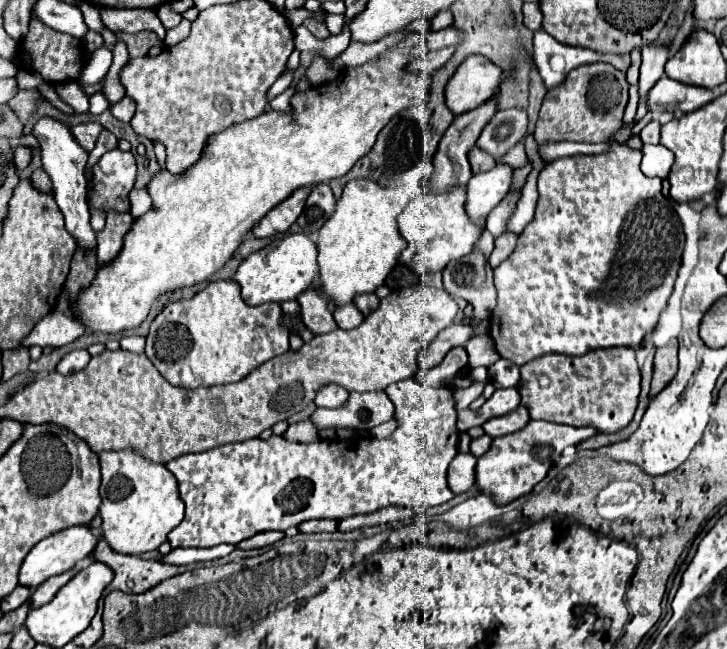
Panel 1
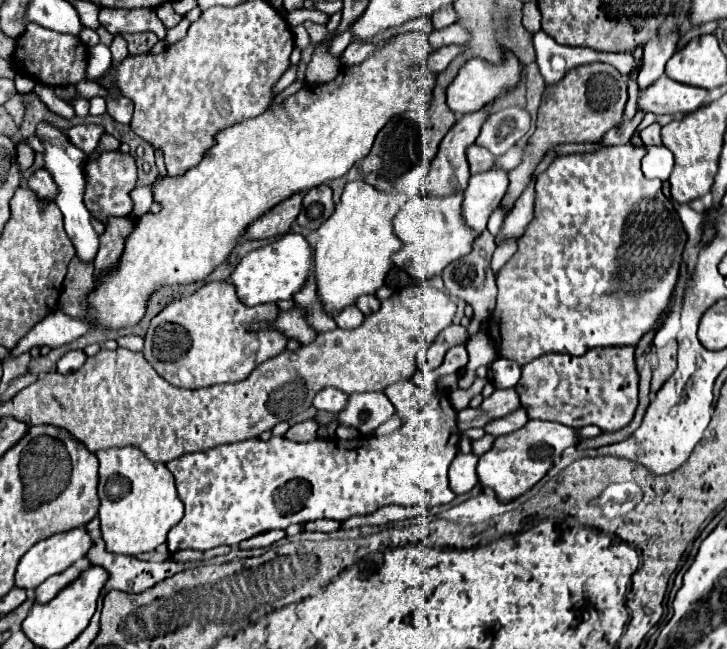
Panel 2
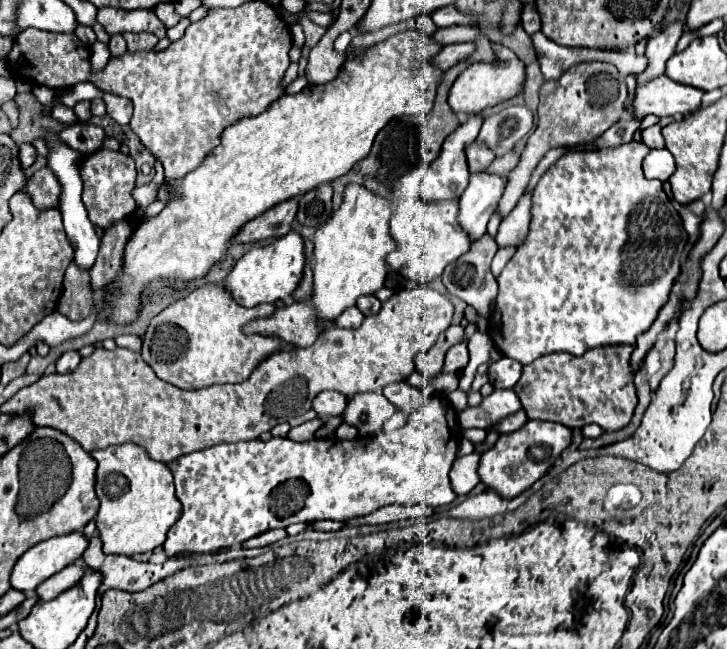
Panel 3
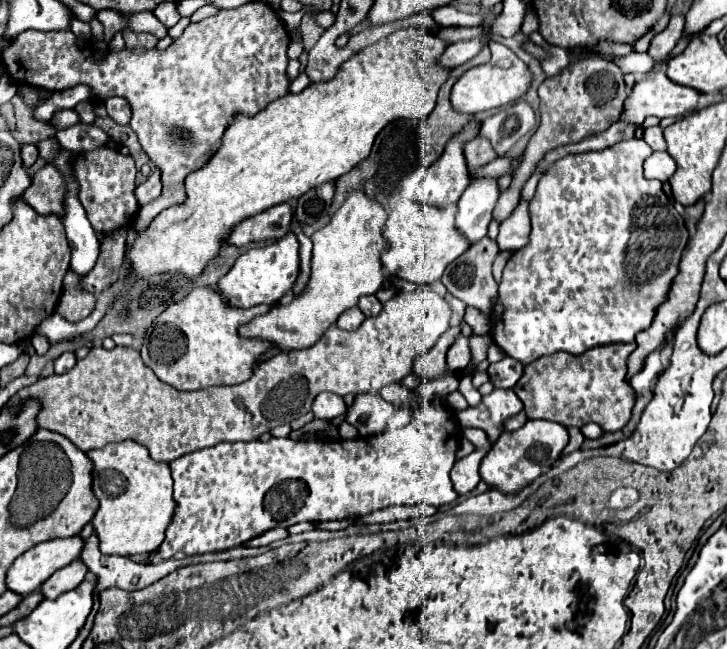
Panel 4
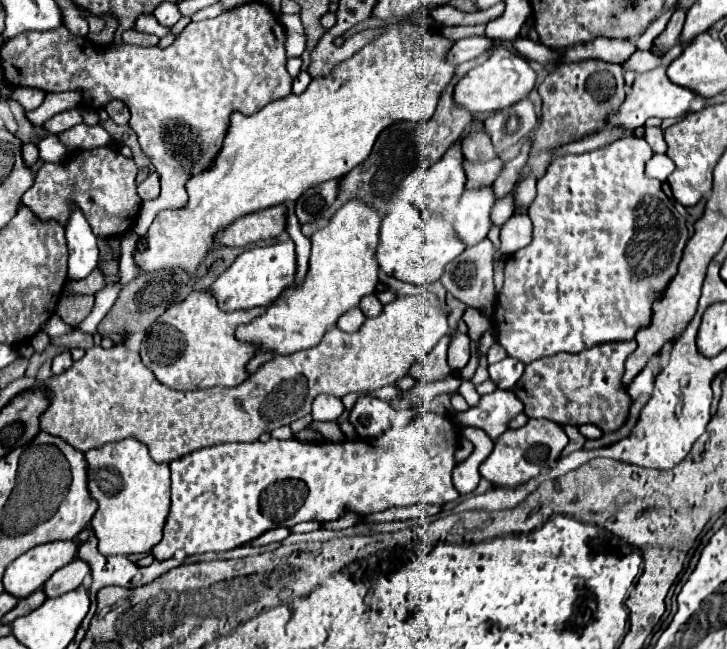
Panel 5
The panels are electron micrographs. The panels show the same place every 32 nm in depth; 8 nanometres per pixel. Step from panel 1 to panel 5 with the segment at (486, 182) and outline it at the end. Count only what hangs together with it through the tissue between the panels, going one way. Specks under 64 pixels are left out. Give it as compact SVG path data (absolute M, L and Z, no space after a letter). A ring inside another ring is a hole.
M480 186L466 190L458 204L458 214L454 220L454 232L466 246L474 246L486 238L490 230L490 212L496 202L494 186Z

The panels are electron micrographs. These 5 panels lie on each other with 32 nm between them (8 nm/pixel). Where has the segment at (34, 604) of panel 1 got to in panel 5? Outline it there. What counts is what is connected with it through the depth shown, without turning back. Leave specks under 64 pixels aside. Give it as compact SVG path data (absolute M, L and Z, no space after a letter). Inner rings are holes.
M76 558L76 560L72 560L72 564L66 564L64 568L60 568L60 572L54 572L42 590L48 598L62 596L62 594L78 588L84 582L88 572L90 572L88 564L82 562L80 558Z

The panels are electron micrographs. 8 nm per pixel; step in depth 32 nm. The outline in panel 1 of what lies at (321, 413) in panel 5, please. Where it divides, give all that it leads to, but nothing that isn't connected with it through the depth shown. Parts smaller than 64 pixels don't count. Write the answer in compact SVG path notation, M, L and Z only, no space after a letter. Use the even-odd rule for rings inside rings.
M328 384L324 388L320 388L320 392L314 398L314 404L320 408L338 408L340 404L344 404L348 400L348 390L340 388L338 384Z

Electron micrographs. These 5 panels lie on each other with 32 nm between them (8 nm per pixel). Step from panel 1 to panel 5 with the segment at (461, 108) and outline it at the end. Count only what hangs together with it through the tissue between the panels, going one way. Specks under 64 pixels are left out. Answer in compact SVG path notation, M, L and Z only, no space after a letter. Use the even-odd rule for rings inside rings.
M498 46L486 64L472 68L456 84L456 88L454 88L454 102L460 108L464 108L464 110L468 110L472 114L508 108L512 104L516 104L518 100L522 100L524 96L528 96L528 92L534 88L534 80L536 80L534 70L522 58L518 58L508 48Z

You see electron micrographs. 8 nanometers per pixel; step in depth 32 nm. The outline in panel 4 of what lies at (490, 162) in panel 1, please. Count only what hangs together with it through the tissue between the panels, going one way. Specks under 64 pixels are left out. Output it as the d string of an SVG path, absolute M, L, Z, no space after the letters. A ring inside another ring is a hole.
M476 136L476 140L470 140L470 142L464 146L464 156L466 156L468 168L470 168L470 170L476 170L476 168L482 168L482 166L486 166L488 162L492 162L492 160L496 158L496 152L494 152L492 146L488 144L488 140Z

